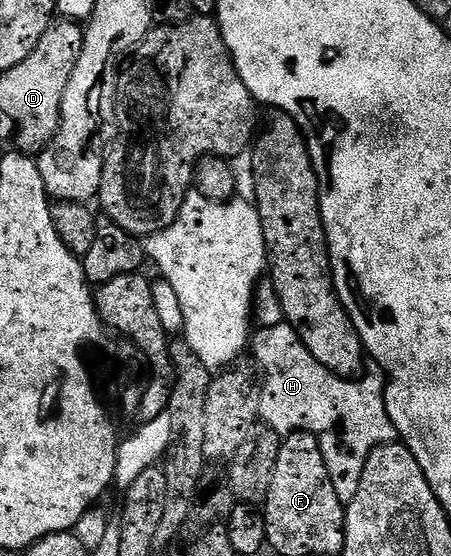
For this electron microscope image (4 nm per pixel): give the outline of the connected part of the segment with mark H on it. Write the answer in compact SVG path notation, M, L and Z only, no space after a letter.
M287 324L276 327L260 328L250 340L250 350L260 366L264 380L261 381L261 402L259 419L263 425L278 436L287 436L293 432L308 432L319 443L323 458L330 471L335 493L346 506L353 501L360 486L362 471L368 456L380 445L399 439L397 428L390 422L385 406L386 377L378 368L355 378L340 377L326 370L310 352L297 332Z

